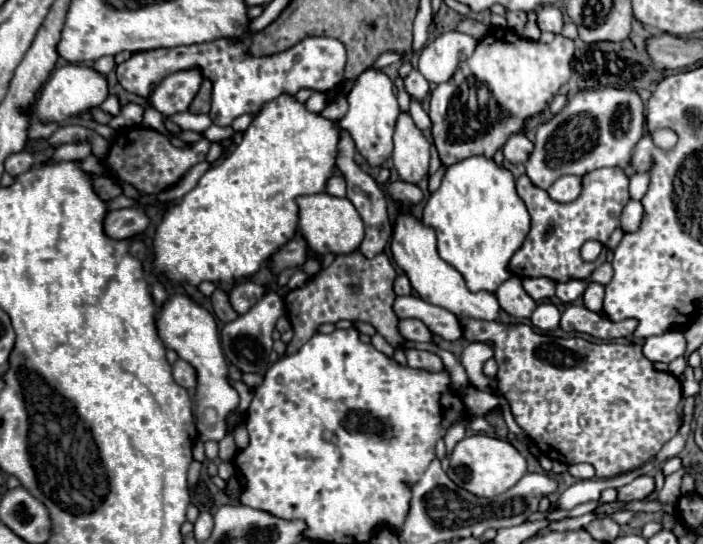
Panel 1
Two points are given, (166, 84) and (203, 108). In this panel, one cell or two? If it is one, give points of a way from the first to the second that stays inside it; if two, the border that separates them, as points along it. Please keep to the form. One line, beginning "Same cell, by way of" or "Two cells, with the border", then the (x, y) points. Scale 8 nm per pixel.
Two cells, with the border (189, 111), (189, 107), (192, 105), (192, 102), (194, 101), (196, 94), (199, 92), (203, 79)

